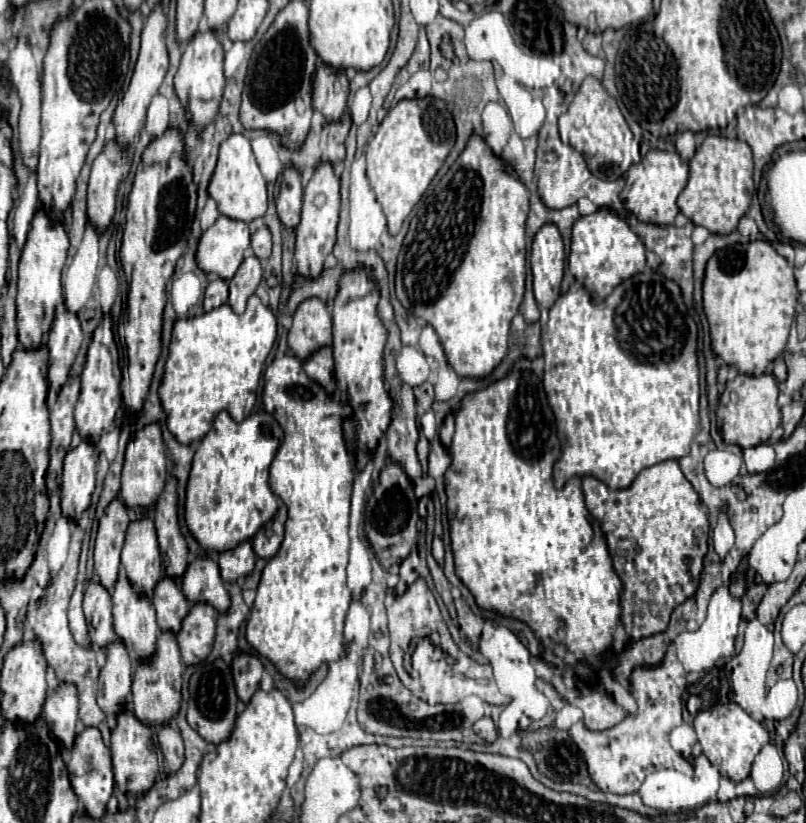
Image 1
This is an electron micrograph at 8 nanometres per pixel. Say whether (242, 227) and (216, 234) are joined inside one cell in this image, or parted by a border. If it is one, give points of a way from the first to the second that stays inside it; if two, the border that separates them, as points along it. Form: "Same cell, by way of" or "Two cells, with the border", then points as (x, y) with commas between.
Same cell, by way of (236, 233)

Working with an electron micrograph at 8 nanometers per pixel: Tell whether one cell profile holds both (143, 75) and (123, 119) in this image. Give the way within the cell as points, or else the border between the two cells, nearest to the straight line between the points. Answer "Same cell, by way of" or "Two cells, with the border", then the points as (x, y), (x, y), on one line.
Same cell, by way of (134, 97)

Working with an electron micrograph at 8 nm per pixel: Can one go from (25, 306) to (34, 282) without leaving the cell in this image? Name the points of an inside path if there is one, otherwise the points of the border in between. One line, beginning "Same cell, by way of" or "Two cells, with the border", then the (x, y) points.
Same cell, by way of (21, 300)

